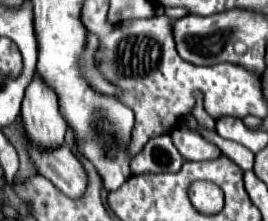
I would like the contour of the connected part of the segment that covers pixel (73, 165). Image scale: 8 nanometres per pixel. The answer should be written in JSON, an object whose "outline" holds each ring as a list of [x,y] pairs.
{"outline":[[[60,147],[56,151],[40,155],[38,151],[30,151],[34,161],[38,163],[38,169],[42,171],[48,181],[52,181],[66,197],[80,199],[82,193],[86,193],[88,187],[88,175],[78,157],[70,151],[70,147]]]}

